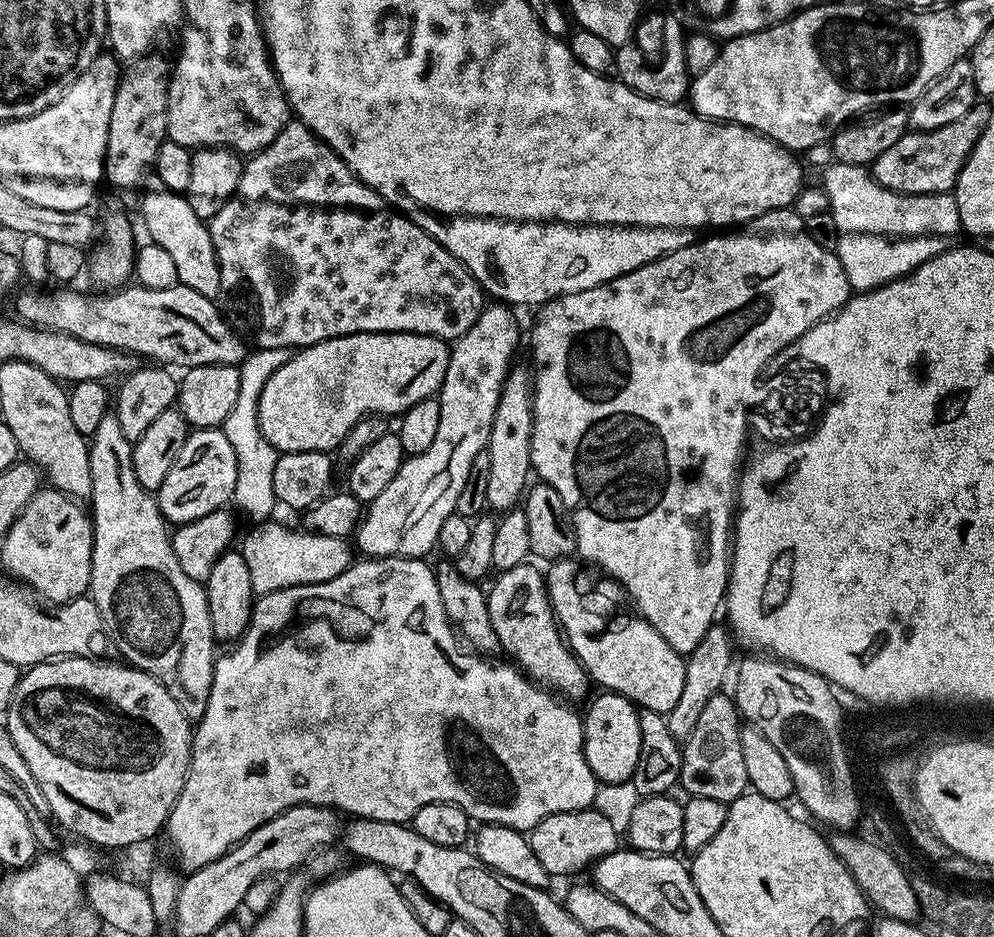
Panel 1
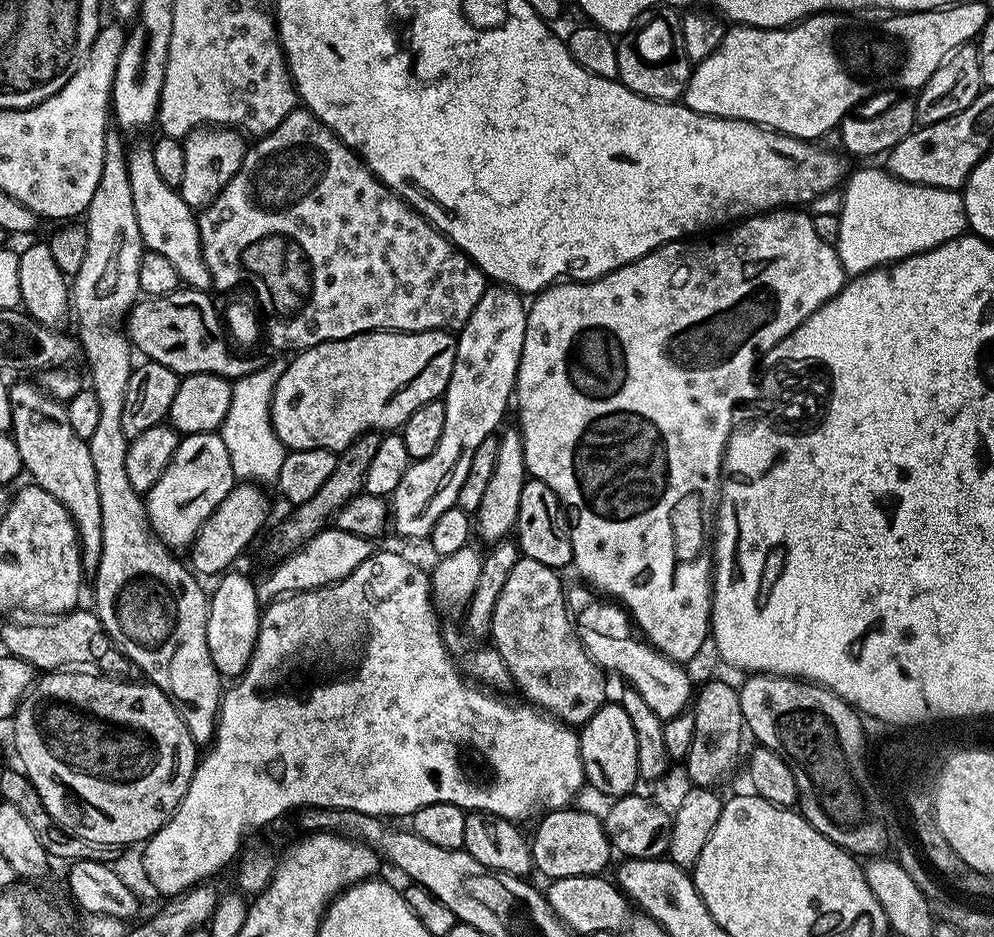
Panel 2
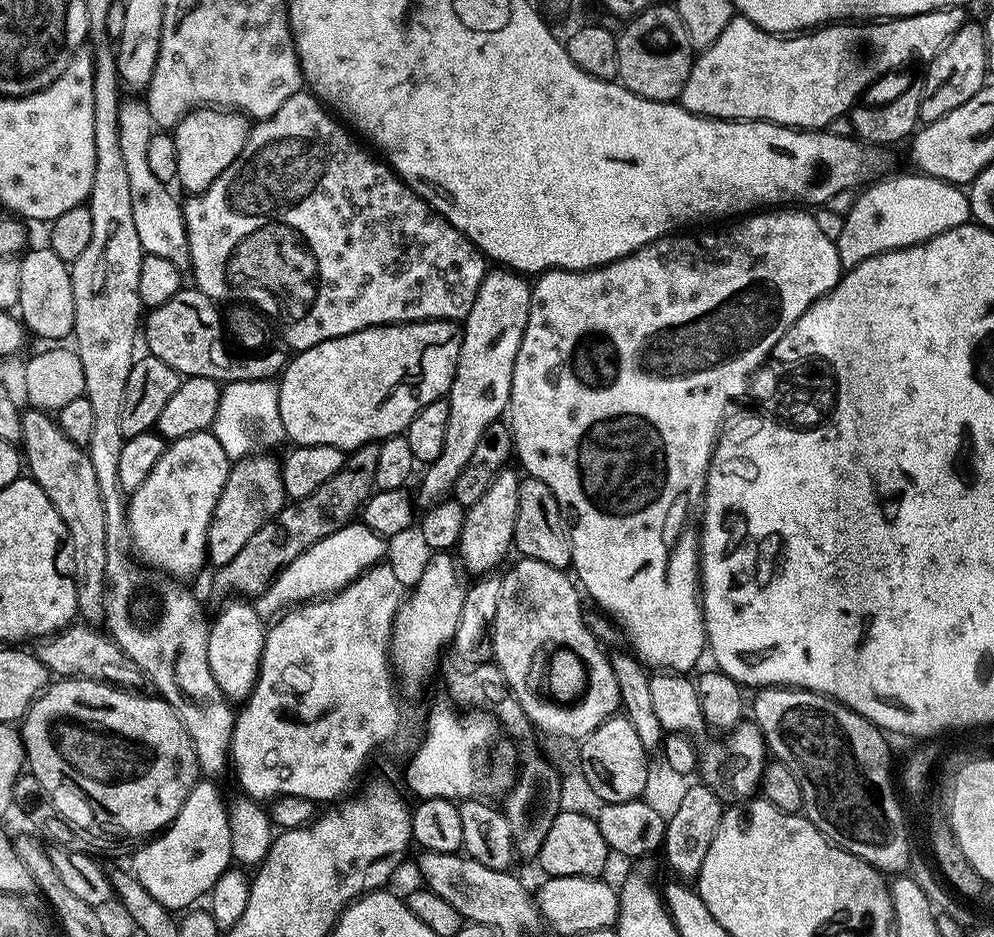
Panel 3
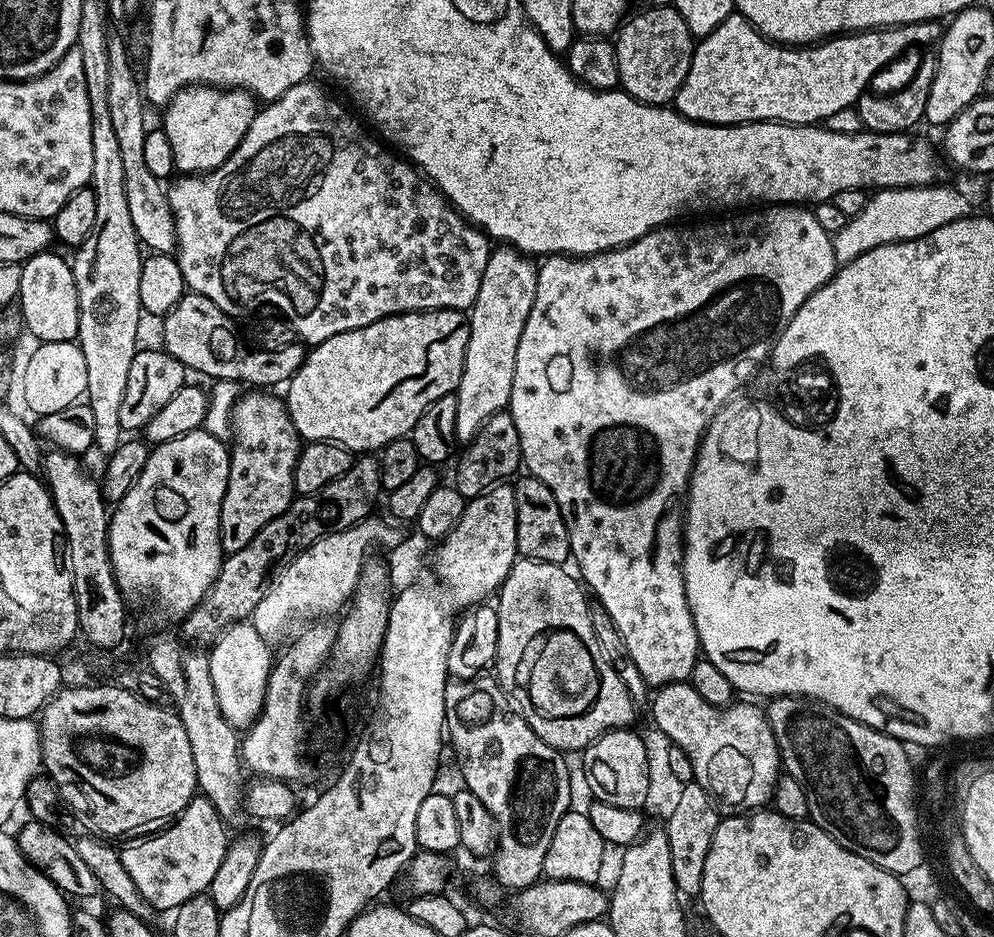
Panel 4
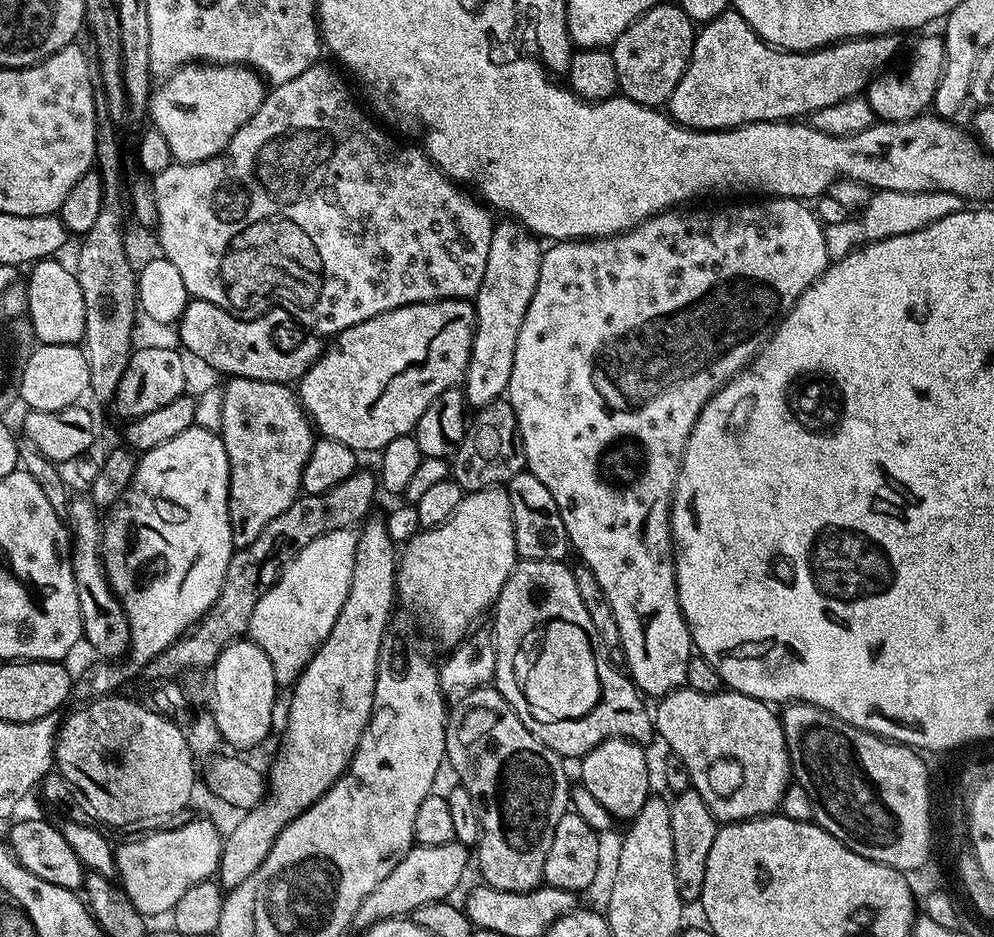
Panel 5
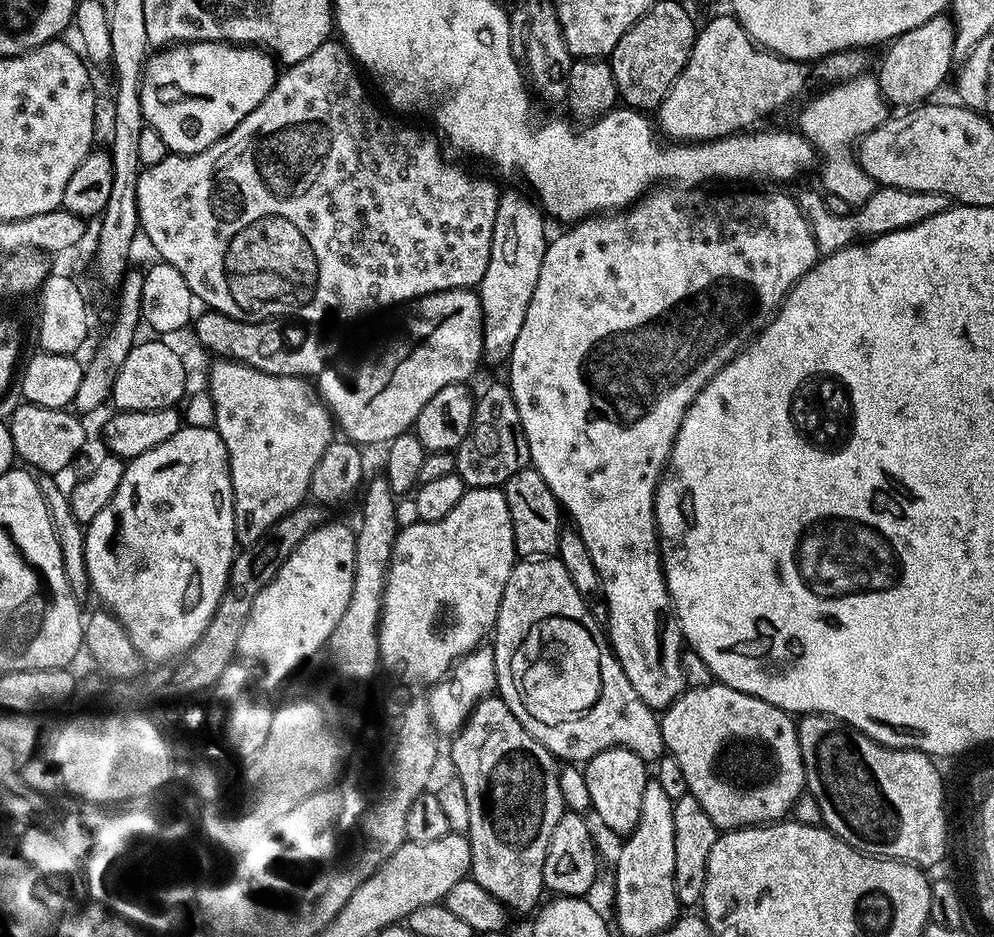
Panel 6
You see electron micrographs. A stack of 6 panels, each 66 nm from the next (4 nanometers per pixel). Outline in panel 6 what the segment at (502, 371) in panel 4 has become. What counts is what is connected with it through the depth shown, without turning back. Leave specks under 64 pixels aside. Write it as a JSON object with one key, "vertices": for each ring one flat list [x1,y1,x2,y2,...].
{"vertices":[[501,191,498,214,494,214,490,262,478,286,484,315,483,359,500,366,507,365,508,356,514,350,514,342,526,318,526,306,530,306,534,286,538,283,538,270,542,270,542,258,548,249,549,237,544,236,545,213,529,200,520,192]]}

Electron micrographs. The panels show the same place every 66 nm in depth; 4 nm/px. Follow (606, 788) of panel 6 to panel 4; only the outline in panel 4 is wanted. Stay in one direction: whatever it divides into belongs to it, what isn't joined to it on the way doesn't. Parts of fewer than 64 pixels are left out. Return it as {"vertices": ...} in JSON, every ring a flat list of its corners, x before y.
{"vertices":[[616,728,602,734,594,743,583,749,582,759,586,779,595,799,610,806,635,810,643,809,649,789,649,767,646,760,646,746,643,735,636,730]]}

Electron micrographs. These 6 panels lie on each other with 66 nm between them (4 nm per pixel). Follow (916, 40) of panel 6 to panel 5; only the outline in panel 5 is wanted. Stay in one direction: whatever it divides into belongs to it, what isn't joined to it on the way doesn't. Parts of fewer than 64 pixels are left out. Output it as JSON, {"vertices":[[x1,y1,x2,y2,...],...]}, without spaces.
{"vertices":[[943,35,922,37,913,46,908,56,908,65,901,72,885,71,868,85,866,99,873,117,880,122,906,122,915,116,925,115,931,109,934,90,938,90,938,78,942,78,943,69]]}

